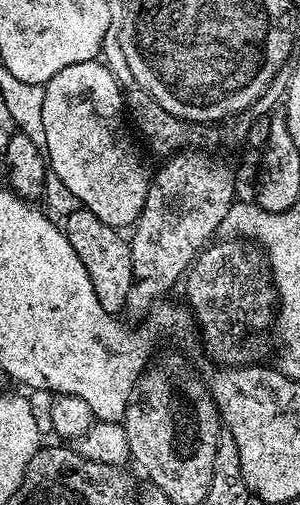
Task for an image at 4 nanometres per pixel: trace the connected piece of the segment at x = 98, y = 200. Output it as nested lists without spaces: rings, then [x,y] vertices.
[[[102,61],[82,62],[81,64],[69,64],[69,68],[61,68],[61,72],[57,72],[57,76],[53,76],[47,83],[43,92],[43,107],[41,108],[41,120],[45,124],[45,157],[49,163],[49,170],[52,175],[59,177],[58,185],[70,192],[73,192],[79,201],[80,207],[89,212],[93,212],[93,216],[97,216],[97,220],[105,220],[105,224],[116,228],[134,227],[139,220],[139,213],[143,211],[143,205],[147,199],[147,190],[151,187],[152,175],[147,174],[147,166],[143,163],[143,158],[139,155],[139,150],[133,143],[127,142],[127,134],[123,131],[123,118],[125,122],[125,94],[119,85],[119,81],[113,76],[111,69],[103,65]]]

